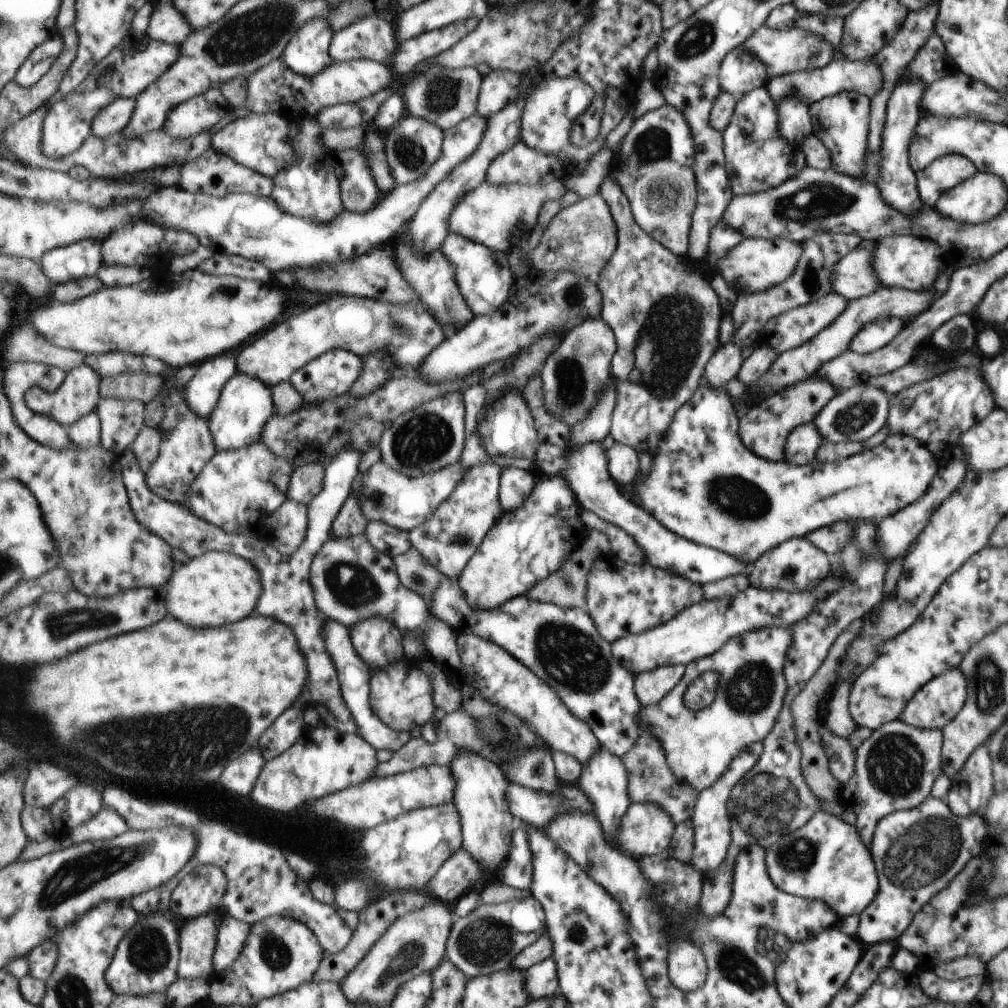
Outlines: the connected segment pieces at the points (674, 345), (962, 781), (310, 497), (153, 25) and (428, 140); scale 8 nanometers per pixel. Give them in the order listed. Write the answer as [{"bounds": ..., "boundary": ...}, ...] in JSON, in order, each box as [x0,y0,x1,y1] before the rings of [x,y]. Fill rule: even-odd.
[{"bounds":[595,173,721,456],"boundary":[[[609,173],[600,184],[597,192],[597,196],[607,203],[610,213],[613,215],[614,222],[617,224],[617,250],[615,250],[613,256],[611,256],[607,265],[604,266],[595,280],[598,289],[602,293],[601,319],[603,322],[611,322],[611,326],[615,326],[614,338],[619,338],[619,354],[615,354],[615,362],[610,362],[610,374],[615,374],[615,376],[610,376],[611,379],[614,379],[615,384],[615,404],[612,410],[608,434],[612,436],[615,443],[621,443],[634,448],[645,444],[646,450],[648,451],[646,454],[651,456],[658,450],[658,444],[662,441],[662,436],[666,433],[667,428],[669,428],[674,414],[683,404],[690,400],[695,389],[698,388],[705,363],[711,358],[711,354],[717,348],[717,324],[720,324],[719,314],[721,314],[721,310],[719,310],[720,302],[717,302],[717,295],[713,287],[709,286],[709,280],[703,278],[703,272],[708,269],[706,267],[704,267],[705,269],[699,267],[699,271],[688,269],[688,266],[683,266],[683,264],[679,264],[675,260],[675,258],[679,258],[680,256],[673,256],[673,253],[667,247],[664,247],[658,240],[651,238],[634,221],[634,217],[630,211],[630,202],[614,180],[615,178]]]},{"bounds":[943,746,994,817],"boundary":[[[984,746],[975,749],[951,781],[951,788],[943,800],[951,812],[960,817],[982,816],[994,794],[992,762],[988,750]]]},{"bounds":[288,463,326,506],"boundary":[[[311,463],[295,468],[292,474],[288,498],[309,506],[323,492],[326,466],[321,463]]]},{"bounds":[147,1,193,46],"boundary":[[[169,1],[156,4],[147,34],[152,39],[181,46],[193,31],[189,19]]]},{"bounds":[385,114,444,185],"boundary":[[[407,114],[387,132],[385,141],[388,162],[397,185],[416,181],[419,177],[429,172],[430,166],[442,156],[444,131],[442,126],[430,120]]]}]

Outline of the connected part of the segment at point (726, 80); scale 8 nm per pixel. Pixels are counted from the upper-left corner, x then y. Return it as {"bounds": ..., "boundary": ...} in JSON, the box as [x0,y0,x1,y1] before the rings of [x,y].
{"bounds":[718,48,766,100],"boundary":[[[743,48],[727,53],[718,72],[721,91],[727,91],[736,100],[750,90],[763,87],[766,81],[765,65]]]}

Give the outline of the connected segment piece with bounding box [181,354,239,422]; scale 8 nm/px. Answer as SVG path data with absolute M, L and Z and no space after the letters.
M219 355L197 366L193 380L182 388L191 410L207 422L220 399L224 384L238 373L236 359Z

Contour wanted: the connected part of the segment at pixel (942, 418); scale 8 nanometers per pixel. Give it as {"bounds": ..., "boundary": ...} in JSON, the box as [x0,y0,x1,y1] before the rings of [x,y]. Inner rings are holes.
{"bounds":[885,366,994,454],"boundary":[[[979,366],[955,368],[890,395],[889,419],[885,426],[888,435],[897,433],[912,436],[928,451],[940,454],[950,445],[957,444],[959,434],[989,416],[994,407],[994,397],[981,378]]]}

